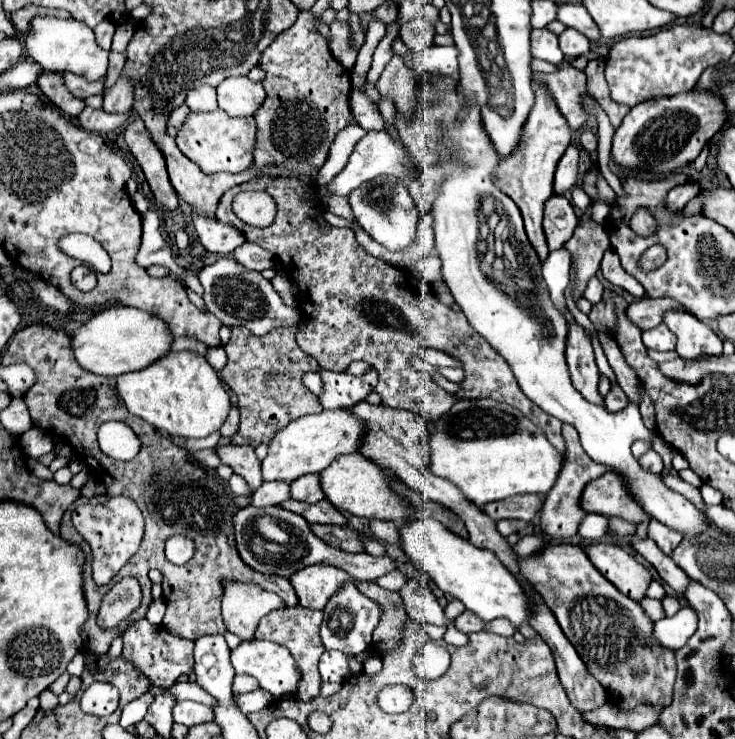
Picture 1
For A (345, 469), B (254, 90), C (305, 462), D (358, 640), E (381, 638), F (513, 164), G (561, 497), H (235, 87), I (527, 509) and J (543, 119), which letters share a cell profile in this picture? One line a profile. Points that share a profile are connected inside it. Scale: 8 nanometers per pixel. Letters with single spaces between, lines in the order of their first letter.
A
B H
C
D
E
F J
G
I

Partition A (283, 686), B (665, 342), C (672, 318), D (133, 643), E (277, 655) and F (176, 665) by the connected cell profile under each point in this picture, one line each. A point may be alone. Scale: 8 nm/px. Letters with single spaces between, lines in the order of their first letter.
A E
B
C
D F

